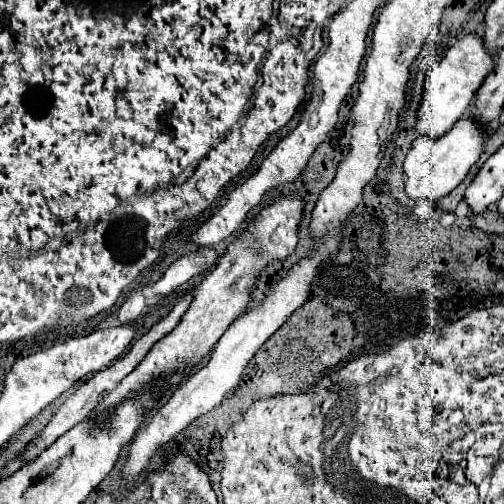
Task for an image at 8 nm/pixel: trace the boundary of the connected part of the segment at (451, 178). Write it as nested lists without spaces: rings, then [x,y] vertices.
[[[466,115],[458,119],[456,125],[452,125],[452,131],[448,131],[448,135],[442,135],[436,141],[430,139],[426,143],[426,139],[422,141],[422,137],[418,137],[412,143],[412,149],[408,151],[404,161],[406,193],[416,201],[420,199],[436,201],[446,193],[450,193],[454,187],[458,187],[464,181],[470,167],[478,161],[480,153],[484,151],[486,139],[488,139],[488,133],[484,131],[484,125],[474,119],[474,115]]]

